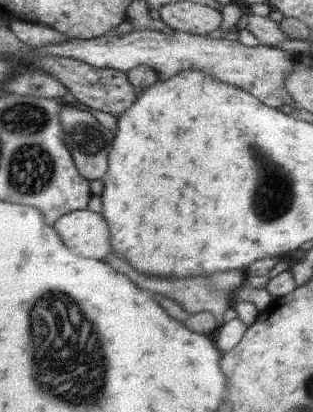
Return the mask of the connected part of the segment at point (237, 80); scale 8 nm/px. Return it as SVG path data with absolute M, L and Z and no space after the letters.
M111 30L98 38L90 40L72 38L62 44L35 48L35 51L36 54L73 58L98 68L111 68L125 73L137 66L147 66L154 69L161 80L169 79L185 70L204 71L254 95L270 108L295 104L286 88L286 77L293 71L294 57L277 47L265 45L247 47L237 40L210 39L209 36L185 32L168 35L155 30L133 30L128 35L119 36L115 30Z

